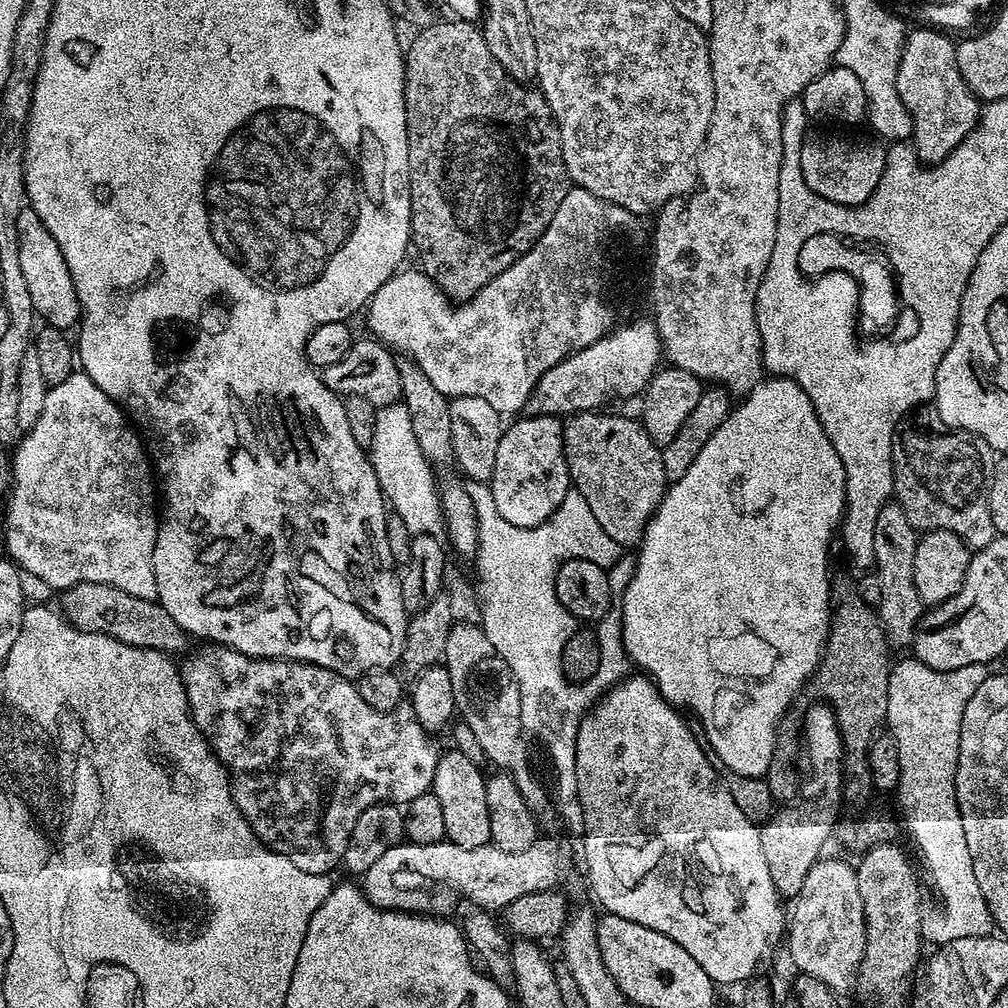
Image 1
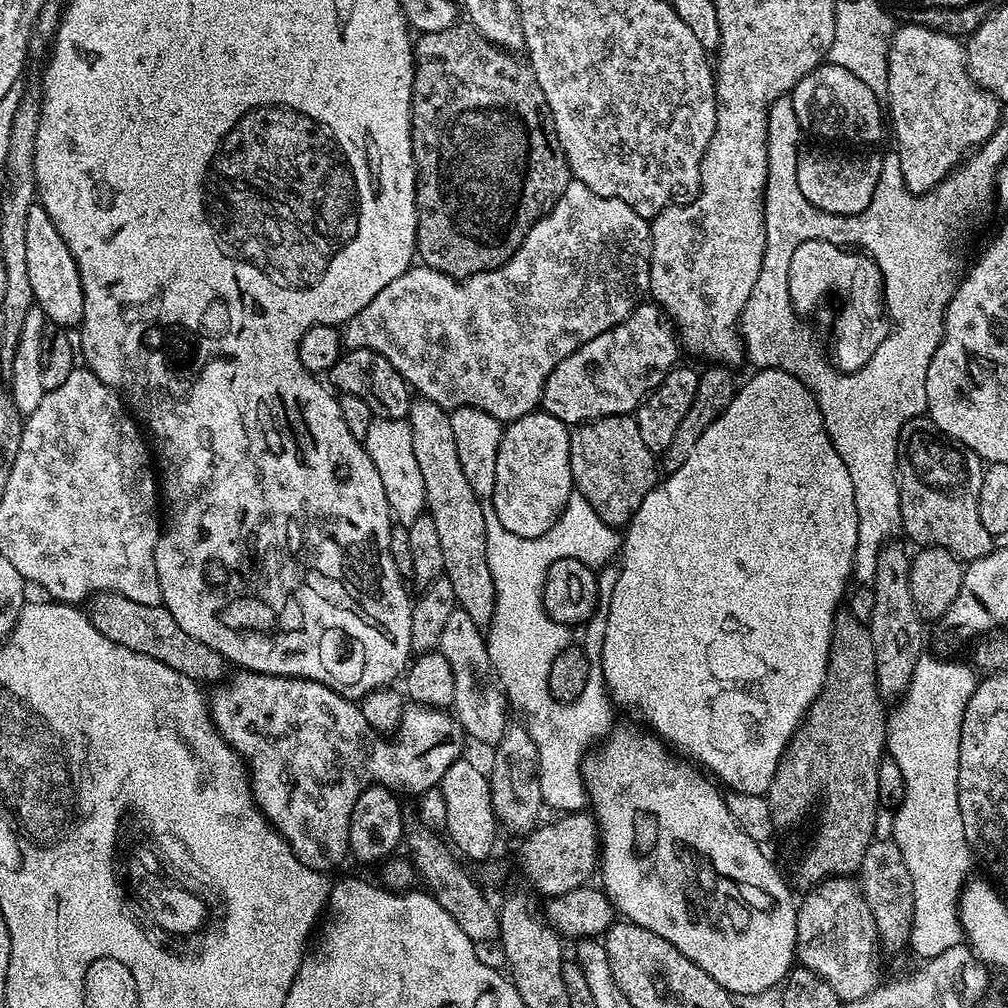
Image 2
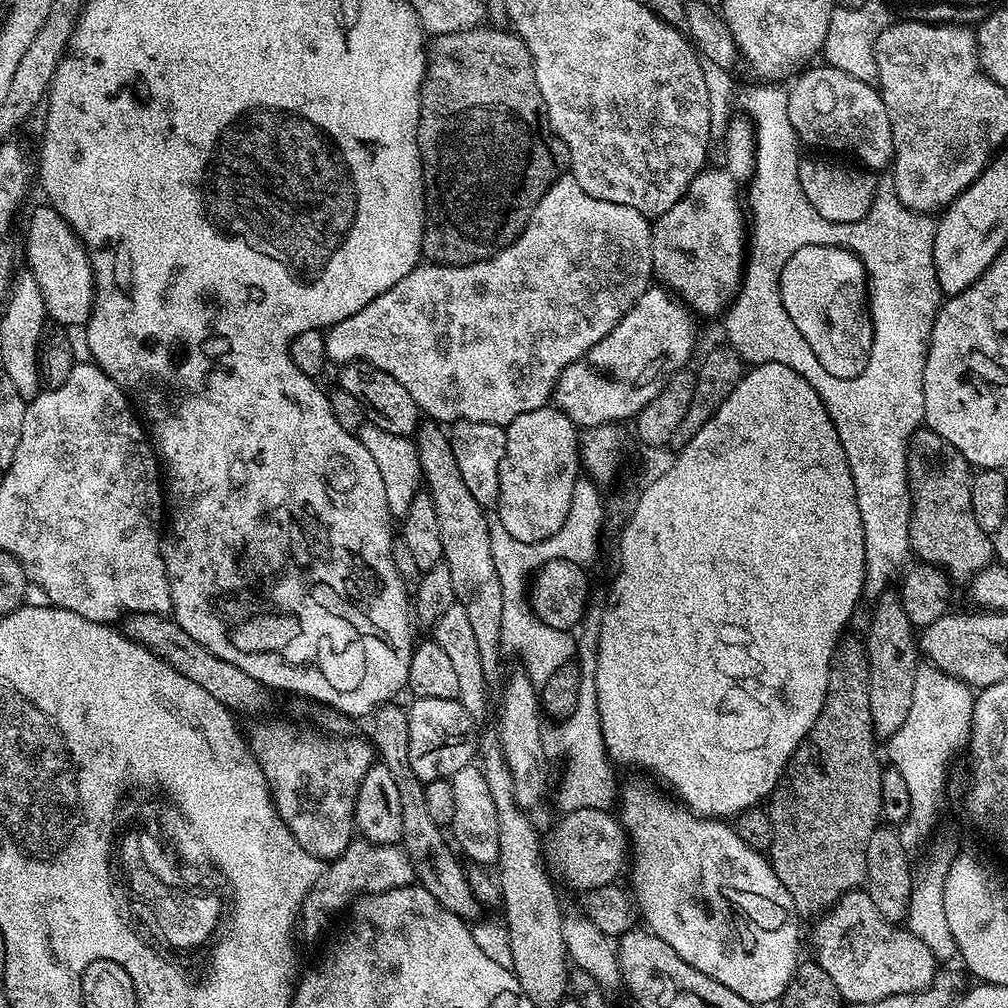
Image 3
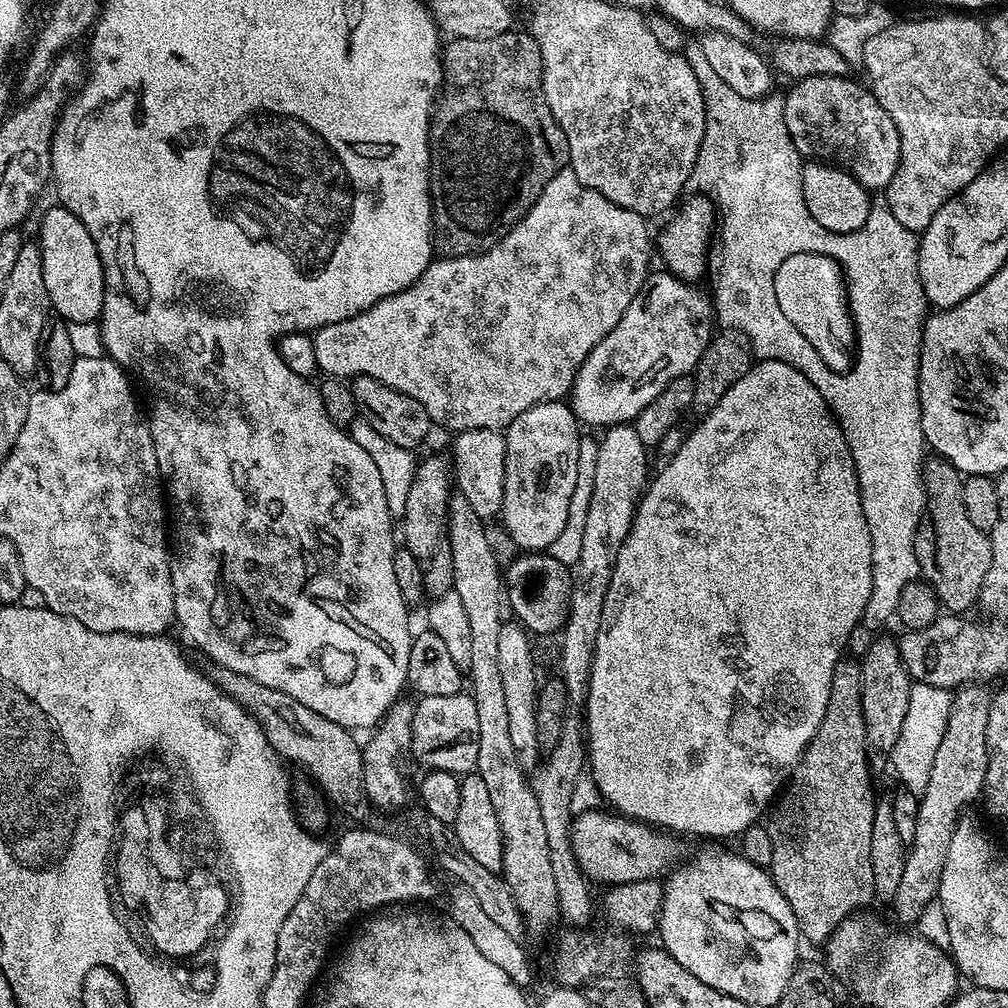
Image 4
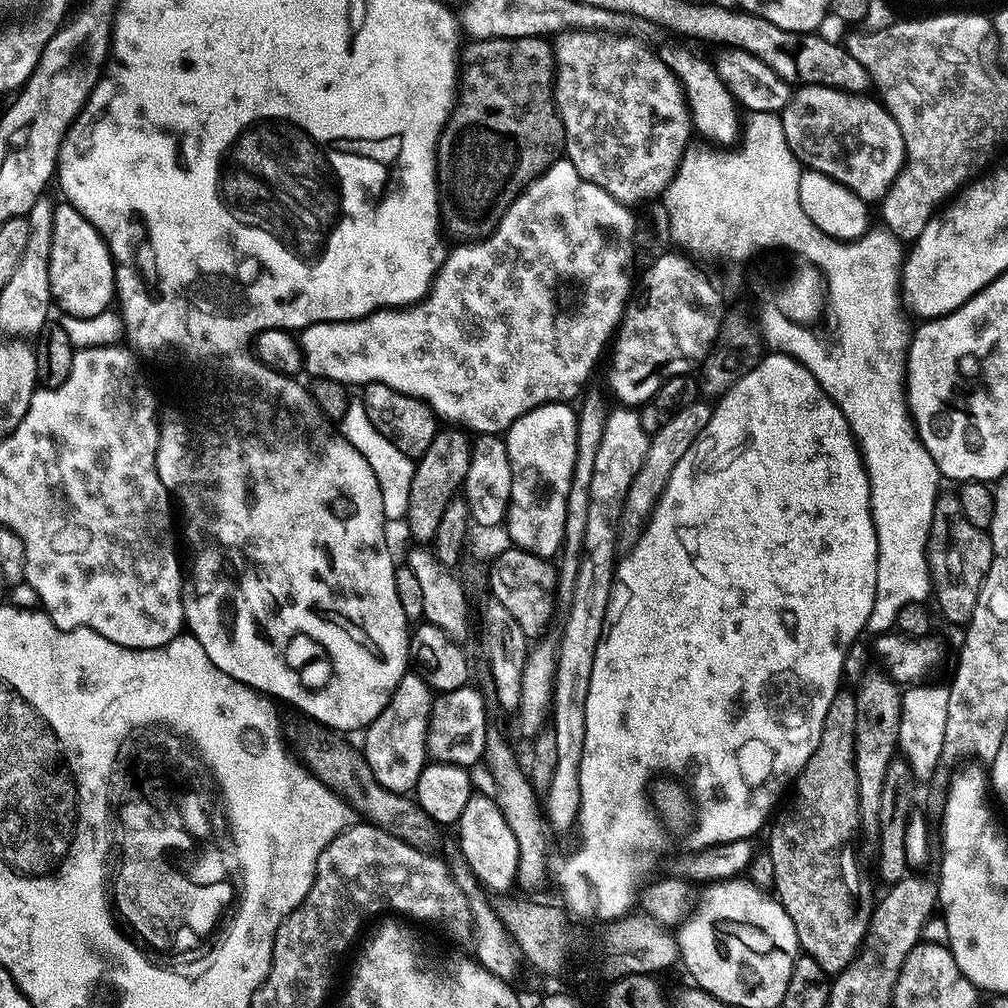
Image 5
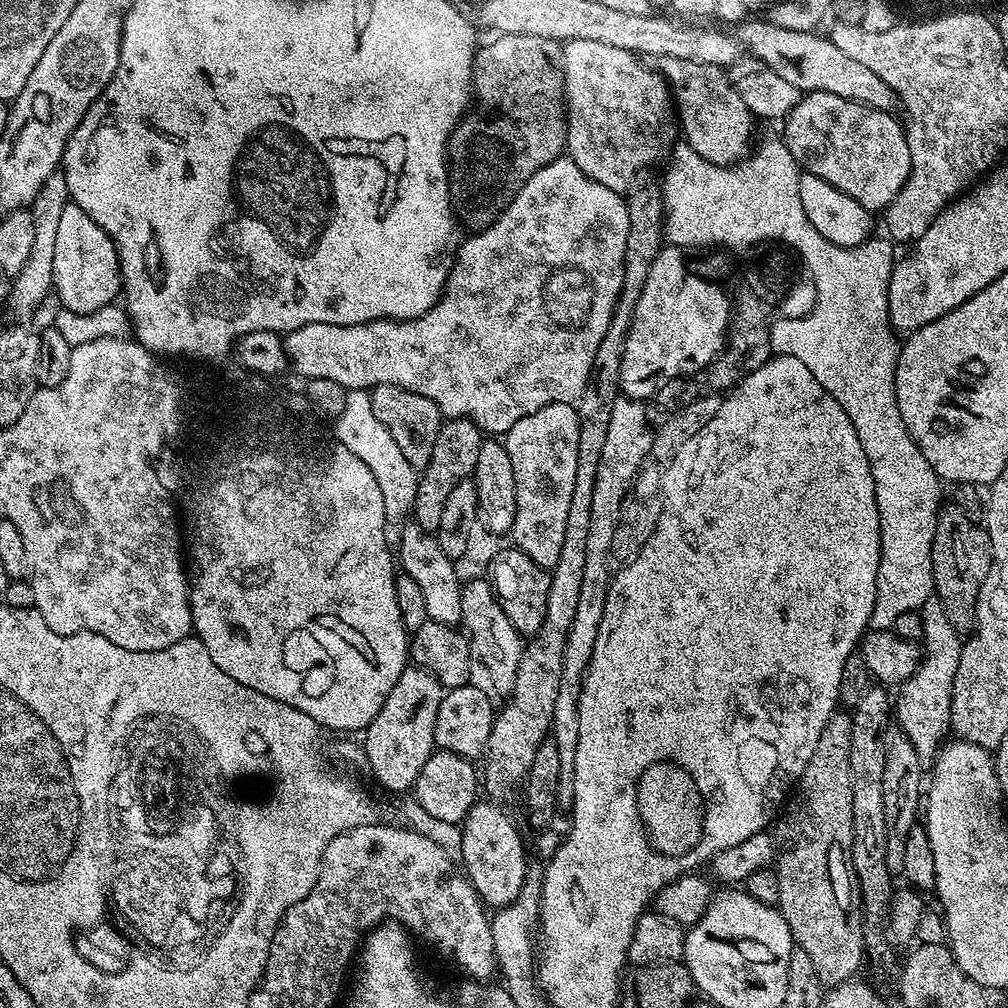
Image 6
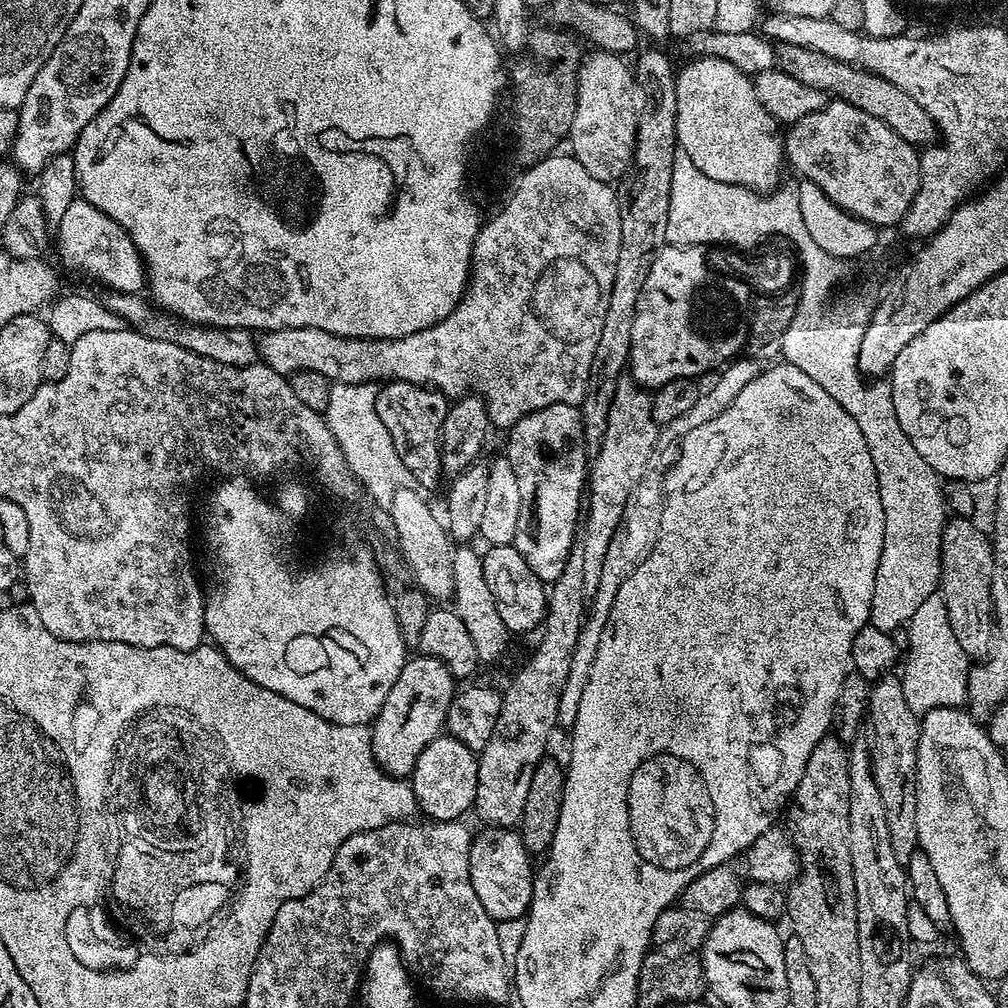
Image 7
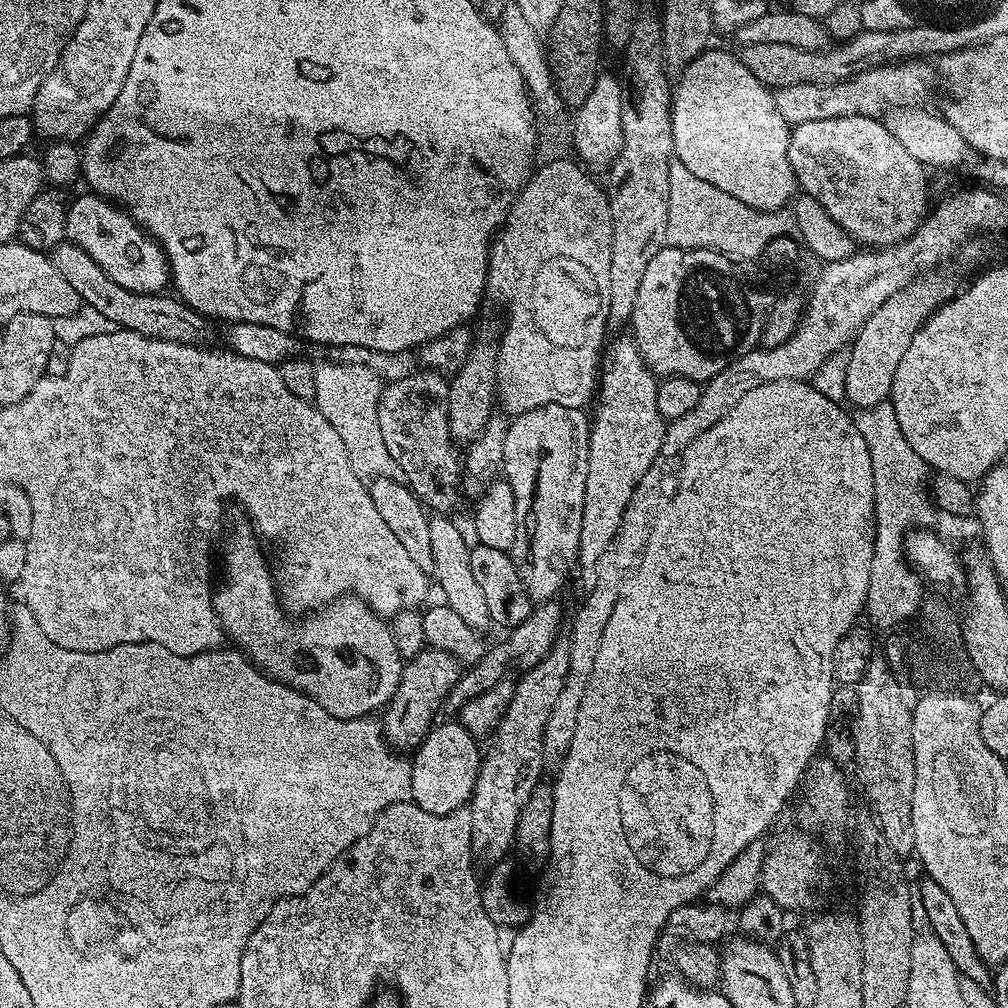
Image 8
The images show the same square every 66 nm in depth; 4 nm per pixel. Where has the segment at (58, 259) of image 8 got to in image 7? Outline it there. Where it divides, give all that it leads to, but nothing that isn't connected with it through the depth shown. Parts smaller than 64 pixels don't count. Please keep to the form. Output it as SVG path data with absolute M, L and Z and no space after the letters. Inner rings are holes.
M108 290L103 294L105 295L102 296L103 305L124 319L131 331L142 334L146 338L174 342L174 346L182 346L202 358L210 358L214 362L222 362L235 368L245 368L257 363L258 340L247 328L209 328L203 324L190 324L187 320L180 319L179 316L171 315L164 309L157 308L147 295L140 292Z

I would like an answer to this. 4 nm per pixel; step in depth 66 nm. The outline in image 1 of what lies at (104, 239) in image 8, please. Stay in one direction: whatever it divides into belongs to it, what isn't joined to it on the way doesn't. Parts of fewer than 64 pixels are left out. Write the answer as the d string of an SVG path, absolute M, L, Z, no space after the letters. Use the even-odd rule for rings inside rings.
M27 206L22 214L18 214L18 258L30 290L30 302L34 302L35 315L39 319L41 316L49 328L75 329L80 323L80 303L74 290L74 278L70 278L70 270L66 266L66 258L62 258L62 250L58 250L58 242L54 242L50 230L42 226L42 218Z

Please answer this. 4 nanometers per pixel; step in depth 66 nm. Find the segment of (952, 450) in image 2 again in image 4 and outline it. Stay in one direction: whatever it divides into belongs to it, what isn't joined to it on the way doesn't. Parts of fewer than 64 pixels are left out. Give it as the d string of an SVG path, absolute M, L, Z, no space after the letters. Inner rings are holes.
M928 458L924 462L924 494L926 497L926 520L932 523L932 536L917 535L916 557L920 563L920 574L926 583L936 592L939 603L949 613L964 614L967 608L979 601L980 591L992 561L992 541L989 533L978 530L970 523L966 515L966 506L962 506L962 486L965 477L949 460Z

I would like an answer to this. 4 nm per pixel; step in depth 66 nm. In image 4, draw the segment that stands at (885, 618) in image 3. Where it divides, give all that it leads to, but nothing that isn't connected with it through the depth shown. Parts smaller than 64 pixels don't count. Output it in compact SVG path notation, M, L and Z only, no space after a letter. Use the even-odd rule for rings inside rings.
M873 639L870 650L859 661L862 674L862 718L866 726L866 754L873 769L885 767L886 761L894 750L894 742L898 742L898 734L902 734L902 722L906 722L906 710L910 710L910 690L913 679L899 654L899 646L895 639Z

